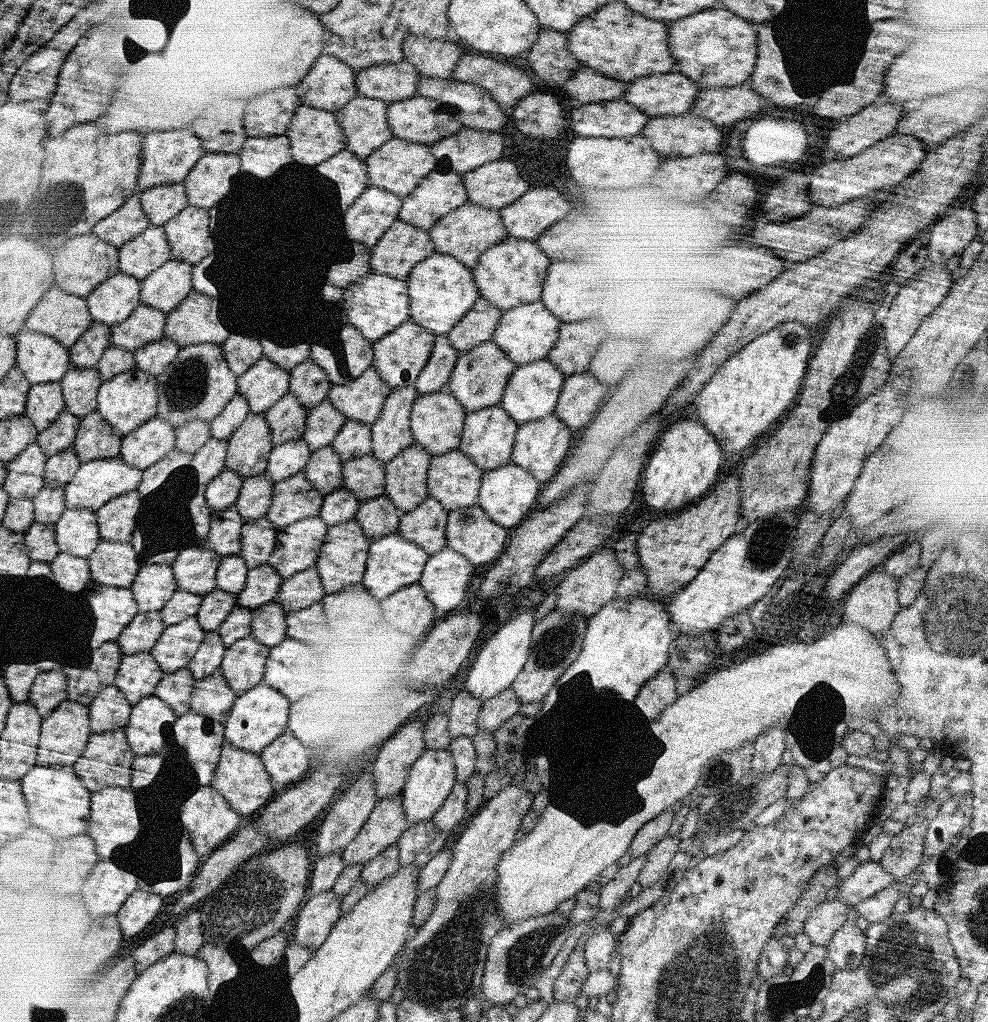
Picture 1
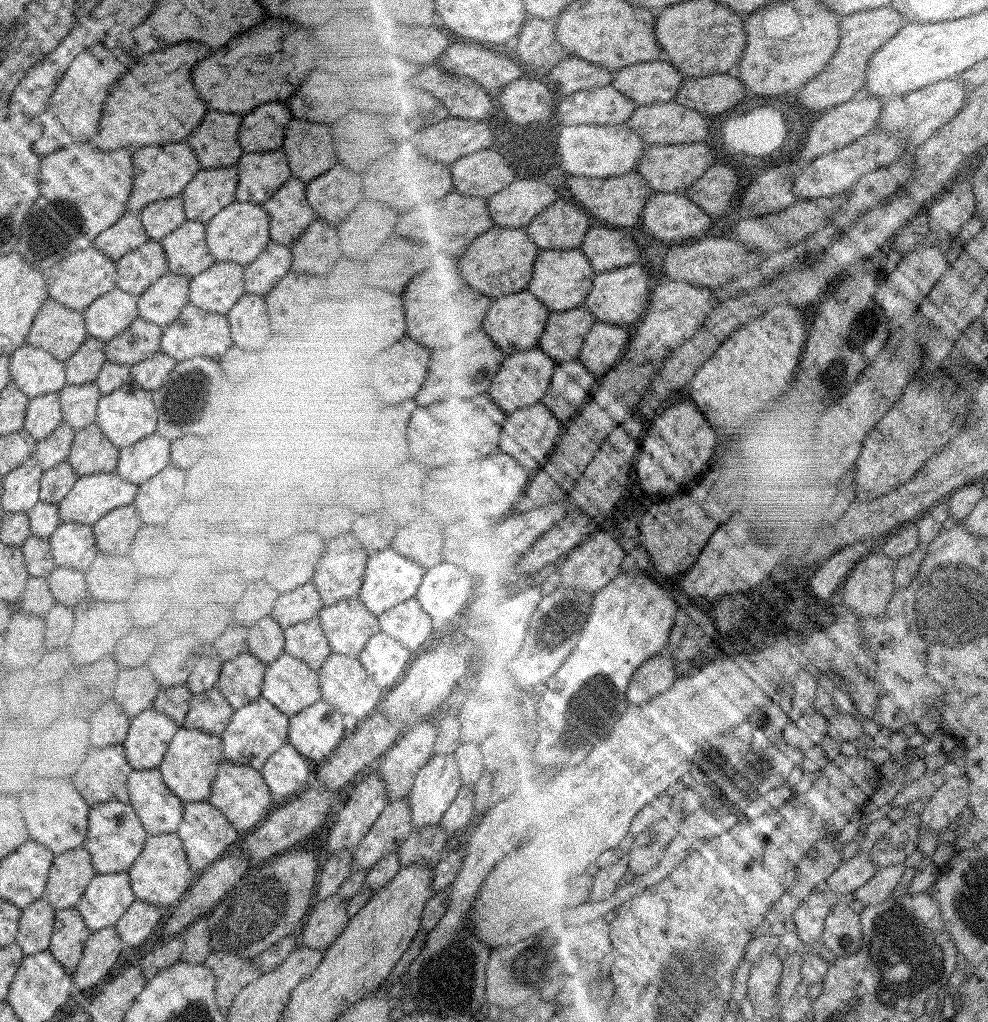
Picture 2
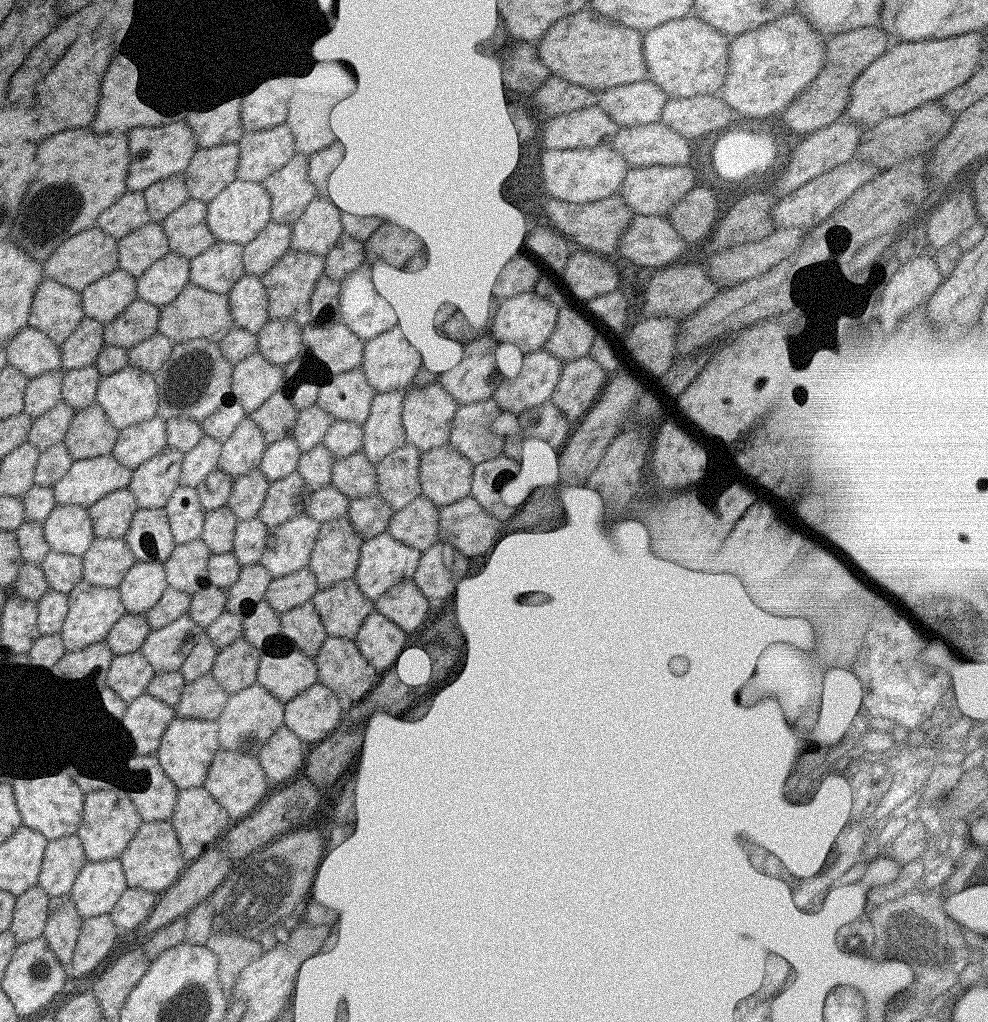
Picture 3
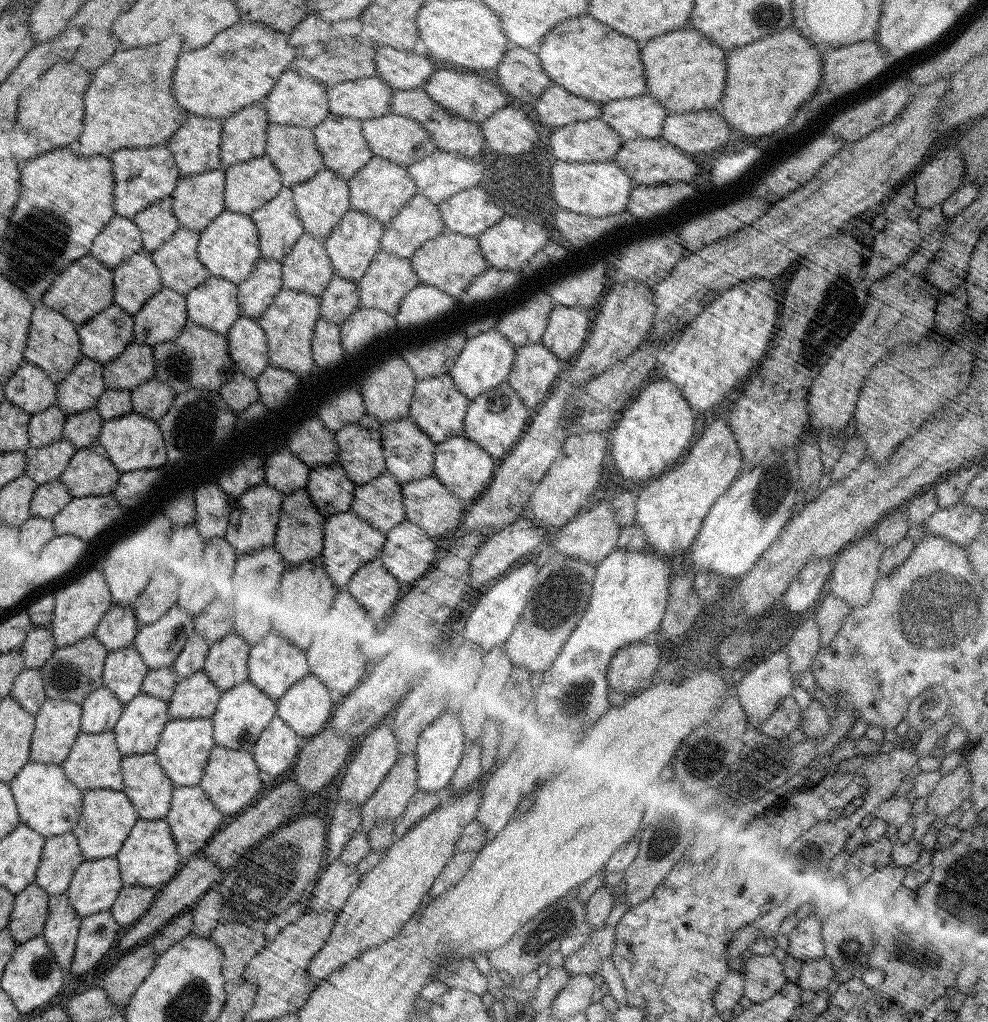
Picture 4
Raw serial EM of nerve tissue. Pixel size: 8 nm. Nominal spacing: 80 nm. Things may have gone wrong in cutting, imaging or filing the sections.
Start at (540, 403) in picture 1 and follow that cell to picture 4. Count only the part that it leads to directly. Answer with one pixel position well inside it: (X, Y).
(487, 359)

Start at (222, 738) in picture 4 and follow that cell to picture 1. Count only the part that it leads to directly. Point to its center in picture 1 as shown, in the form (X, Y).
(260, 715)

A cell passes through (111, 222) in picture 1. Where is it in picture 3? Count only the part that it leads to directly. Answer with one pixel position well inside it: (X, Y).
(131, 211)

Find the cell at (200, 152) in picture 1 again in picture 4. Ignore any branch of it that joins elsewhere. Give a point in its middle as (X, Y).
(140, 177)

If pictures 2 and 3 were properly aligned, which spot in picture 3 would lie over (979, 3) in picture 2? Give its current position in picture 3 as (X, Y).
(978, 20)

